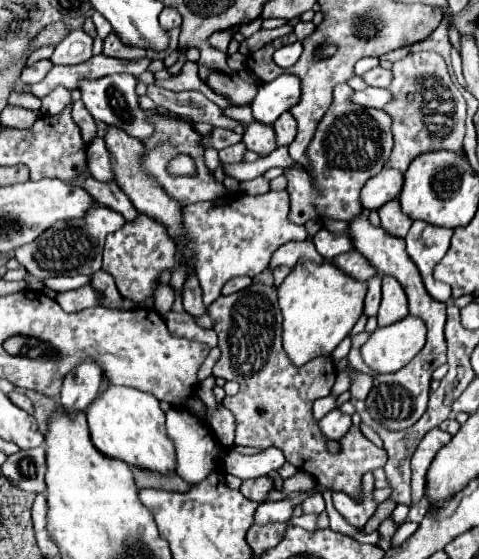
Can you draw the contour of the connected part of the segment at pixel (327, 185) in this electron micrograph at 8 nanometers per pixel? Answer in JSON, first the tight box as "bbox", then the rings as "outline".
{"bbox":[285,84,393,224],"outline":[[[339,84],[333,90],[333,104],[319,122],[319,130],[307,148],[307,160],[311,170],[293,162],[285,168],[287,192],[290,198],[289,220],[295,224],[305,224],[315,218],[351,220],[361,212],[359,192],[365,182],[379,174],[393,152],[391,116],[383,110],[363,108],[351,102],[353,88]]]}

